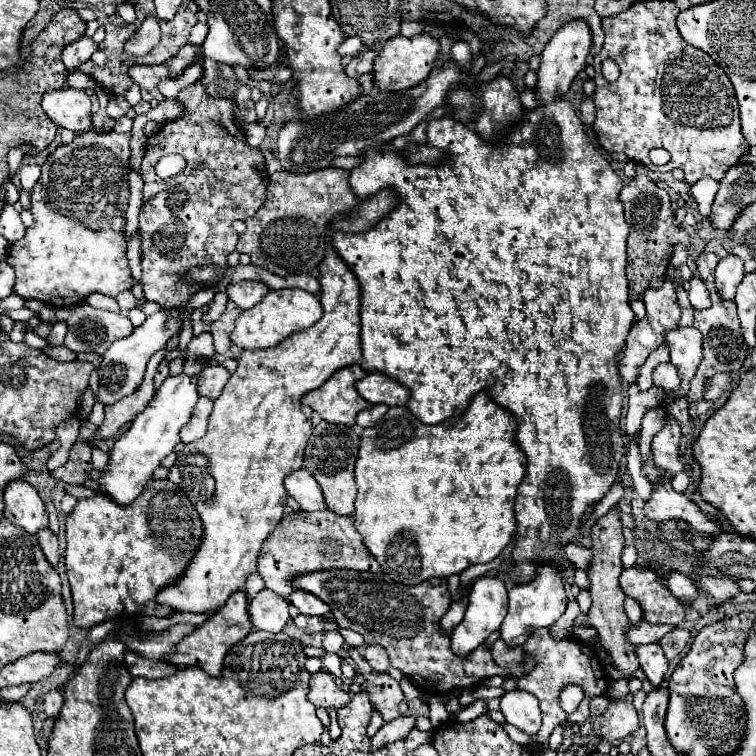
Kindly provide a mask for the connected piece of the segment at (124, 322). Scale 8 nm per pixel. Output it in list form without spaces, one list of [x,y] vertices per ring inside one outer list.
[[[79,303],[75,307],[61,307],[61,309],[57,309],[57,319],[67,323],[69,331],[65,337],[65,347],[69,347],[75,353],[85,351],[85,353],[103,355],[115,339],[121,339],[121,337],[127,337],[133,333],[133,323],[127,315],[123,315],[121,311],[113,313],[113,311],[95,309],[89,303]]]

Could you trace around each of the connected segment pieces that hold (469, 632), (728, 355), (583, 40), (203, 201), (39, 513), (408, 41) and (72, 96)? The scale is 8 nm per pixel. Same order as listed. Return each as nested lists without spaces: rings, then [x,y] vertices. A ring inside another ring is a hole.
[[[481,577],[473,583],[469,593],[469,605],[463,621],[451,633],[451,649],[457,655],[469,655],[475,647],[479,647],[493,631],[497,631],[507,615],[507,587],[497,577]]]
[[[703,251],[699,257],[697,257],[697,271],[699,271],[699,277],[703,279],[703,283],[707,285],[709,289],[709,295],[711,295],[711,307],[707,309],[695,309],[695,321],[693,325],[703,333],[703,361],[701,365],[697,367],[697,373],[695,377],[691,379],[691,389],[689,389],[689,395],[687,395],[687,401],[689,403],[697,403],[703,399],[703,389],[707,385],[707,381],[719,373],[733,373],[733,371],[739,371],[743,367],[743,361],[747,357],[747,343],[741,335],[741,325],[739,325],[739,317],[737,317],[737,309],[735,309],[735,303],[733,301],[725,301],[717,295],[717,289],[715,289],[715,283],[713,283],[713,271],[717,267],[719,259],[715,253],[707,253]]]
[[[573,19],[565,23],[553,39],[545,45],[541,53],[541,67],[539,67],[539,81],[537,81],[537,97],[541,103],[549,103],[557,99],[561,93],[565,93],[575,79],[575,75],[585,67],[585,59],[591,51],[591,27],[587,27],[585,19]]]
[[[199,79],[193,87],[185,87],[175,101],[183,107],[181,117],[165,123],[147,139],[141,163],[145,181],[139,215],[143,233],[141,283],[145,299],[157,301],[161,307],[183,307],[191,295],[201,289],[179,279],[189,267],[205,263],[227,265],[227,255],[235,251],[237,245],[237,233],[231,223],[255,215],[267,191],[263,177],[263,169],[267,167],[265,157],[261,149],[247,143],[245,131],[235,121],[235,99],[207,95]],[[169,153],[181,155],[187,165],[179,175],[161,179],[155,173],[155,165]]]
[[[21,479],[11,481],[5,489],[5,519],[29,533],[49,525],[49,515],[37,489]]]
[[[419,33],[415,37],[403,37],[403,35],[391,37],[383,45],[383,53],[379,51],[375,59],[375,65],[373,65],[375,83],[383,91],[401,91],[401,89],[415,87],[417,83],[427,79],[429,71],[437,61],[437,55],[439,55],[439,41],[429,33]]]
[[[61,87],[59,91],[47,91],[41,99],[43,111],[59,127],[71,131],[91,131],[91,101],[83,89]]]

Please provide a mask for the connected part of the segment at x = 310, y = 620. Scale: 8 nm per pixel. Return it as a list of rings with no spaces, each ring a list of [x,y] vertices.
[[[297,615],[295,625],[301,627],[305,633],[315,635],[315,633],[327,633],[327,631],[339,631],[339,625],[331,619],[325,617],[307,617],[307,615]]]

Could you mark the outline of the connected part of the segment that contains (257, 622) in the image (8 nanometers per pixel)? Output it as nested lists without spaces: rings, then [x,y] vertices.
[[[259,591],[249,605],[249,615],[255,629],[281,633],[285,623],[289,621],[289,601],[273,591]]]

